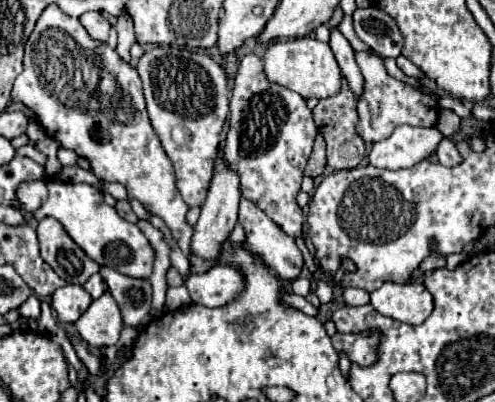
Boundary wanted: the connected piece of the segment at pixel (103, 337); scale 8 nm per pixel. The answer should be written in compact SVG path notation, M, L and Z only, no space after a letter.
M105 291L99 299L95 299L89 309L77 319L75 327L81 339L91 347L115 345L123 329L123 319L111 293Z

